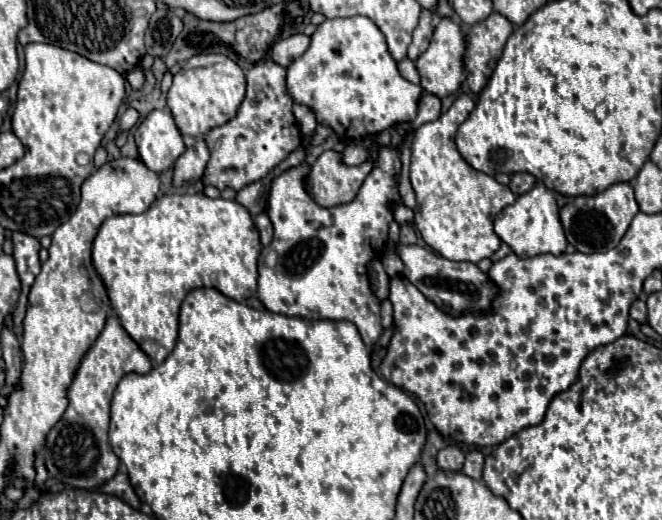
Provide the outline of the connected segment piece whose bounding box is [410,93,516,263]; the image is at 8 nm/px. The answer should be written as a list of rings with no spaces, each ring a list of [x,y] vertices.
[[[462,93],[444,115],[416,129],[410,181],[417,203],[414,223],[422,233],[422,239],[444,259],[478,263],[500,247],[500,237],[494,233],[494,217],[504,207],[512,205],[516,197],[510,187],[500,185],[494,177],[474,171],[458,153],[454,135],[472,109],[474,101]]]

